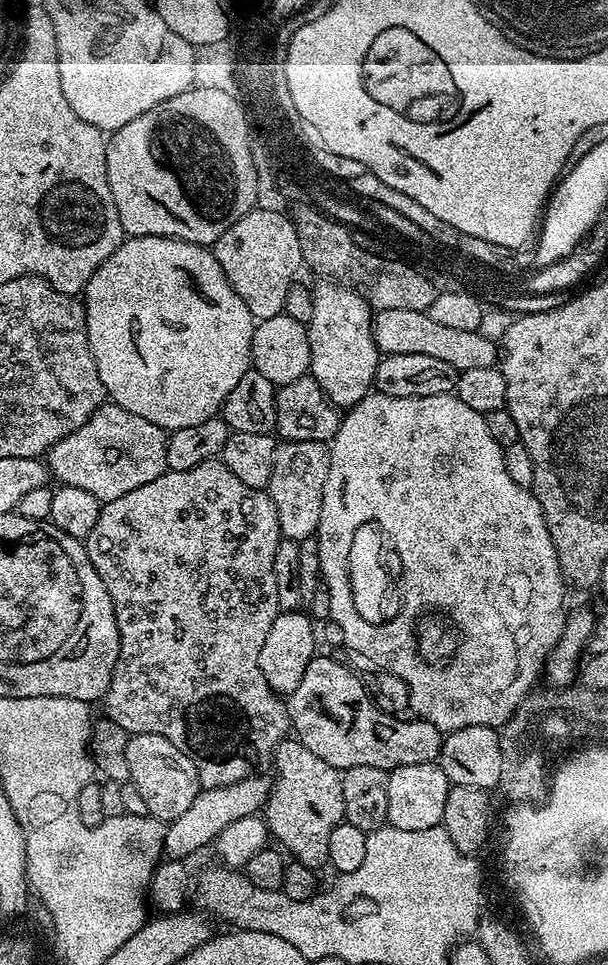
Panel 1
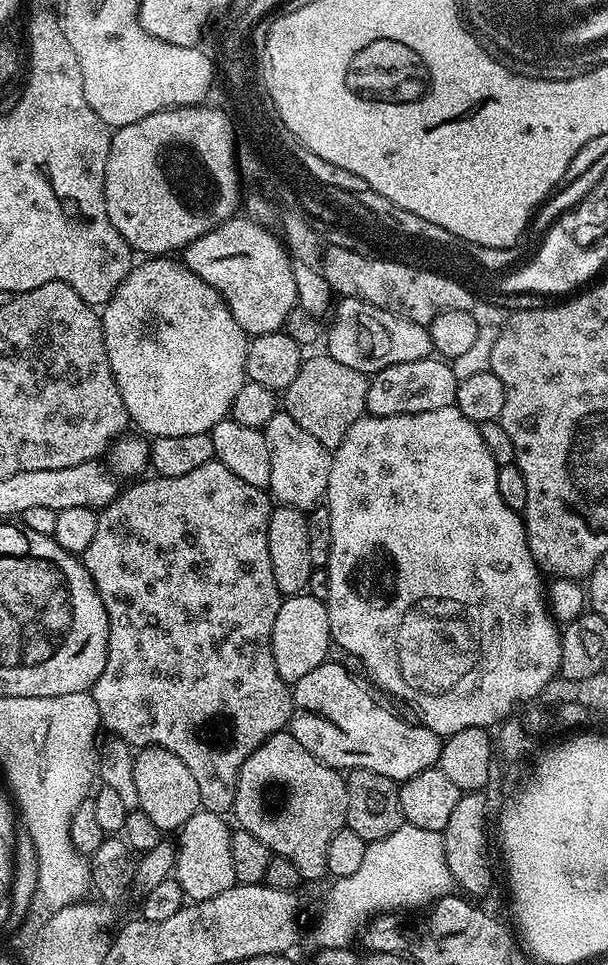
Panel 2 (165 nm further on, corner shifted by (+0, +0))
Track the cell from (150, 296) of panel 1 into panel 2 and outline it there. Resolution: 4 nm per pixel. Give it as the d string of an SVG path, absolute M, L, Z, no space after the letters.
M176 258L141 261L126 274L108 303L103 305L100 318L110 370L122 394L129 421L152 438L211 433L214 425L229 415L234 394L238 394L246 382L244 367L250 337L234 322L218 290L202 282L187 264Z

